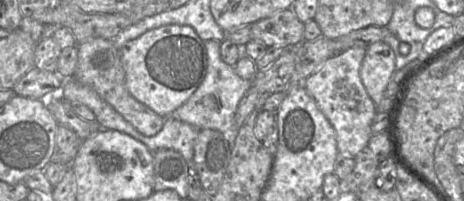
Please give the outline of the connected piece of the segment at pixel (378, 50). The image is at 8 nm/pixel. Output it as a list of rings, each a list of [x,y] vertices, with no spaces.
[[[378,41],[366,48],[360,77],[375,105],[381,102],[395,70],[395,53],[388,44]]]

